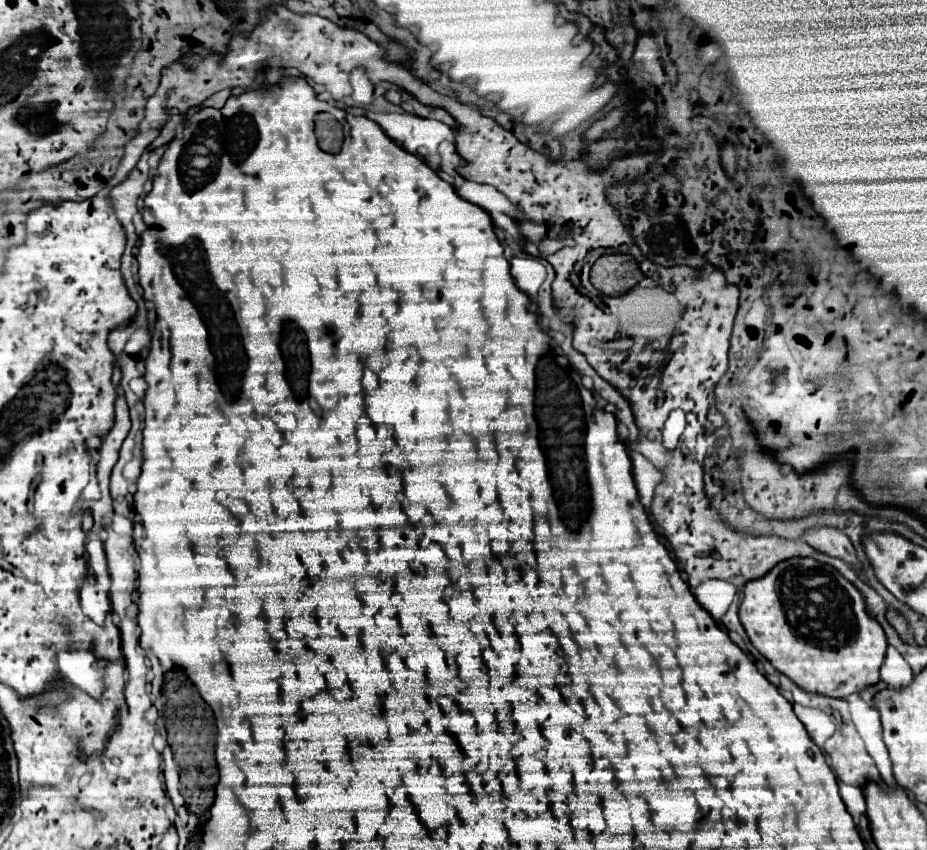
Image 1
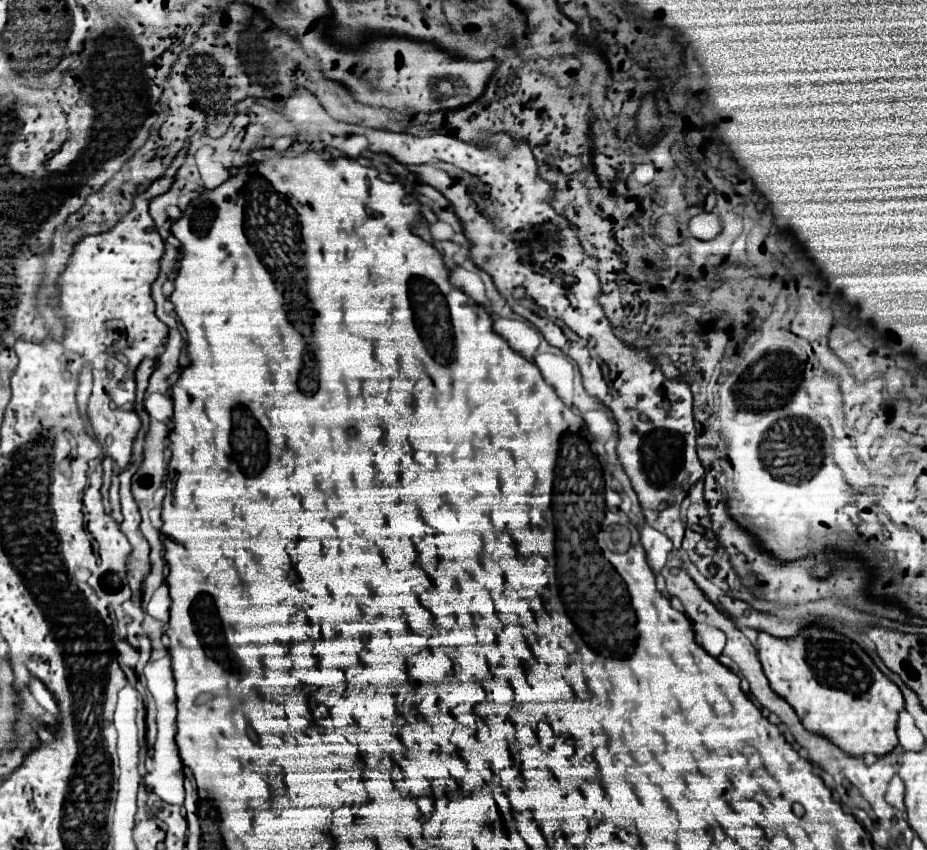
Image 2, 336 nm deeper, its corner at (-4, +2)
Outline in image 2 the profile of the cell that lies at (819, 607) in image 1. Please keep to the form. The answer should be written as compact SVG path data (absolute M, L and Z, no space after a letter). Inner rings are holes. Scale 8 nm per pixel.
M809 623L797 631L793 637L775 637L765 631L757 633L757 657L763 665L763 671L773 687L775 693L783 695L787 703L797 711L801 723L813 731L829 737L841 749L849 751L851 755L885 755L897 745L897 715L901 711L903 695L899 687L879 671L873 663L869 653L853 643L843 633L831 629L825 623Z

